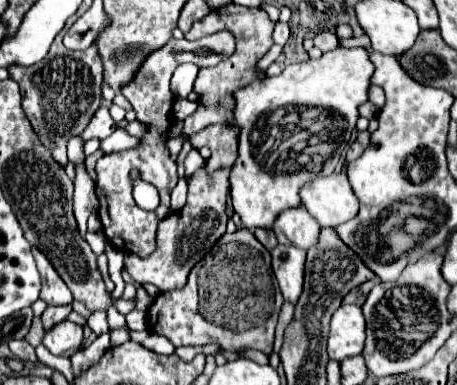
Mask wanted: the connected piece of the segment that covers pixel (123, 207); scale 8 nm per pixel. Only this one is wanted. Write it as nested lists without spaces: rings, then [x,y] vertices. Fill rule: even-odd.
[[[216,32],[216,34],[200,38],[196,42],[172,38],[162,48],[148,54],[144,58],[144,62],[140,64],[140,68],[136,70],[134,78],[122,88],[122,94],[126,96],[126,100],[132,104],[132,108],[136,112],[136,120],[142,122],[148,128],[148,132],[140,138],[140,144],[136,148],[106,154],[96,162],[96,174],[98,174],[96,196],[100,200],[98,216],[104,226],[104,234],[114,248],[118,248],[118,250],[122,248],[126,252],[132,250],[134,254],[138,254],[142,258],[150,256],[150,252],[154,252],[154,228],[158,226],[158,220],[162,220],[170,210],[170,192],[178,182],[178,174],[176,174],[176,162],[170,160],[170,150],[168,150],[166,142],[170,138],[168,132],[174,122],[174,118],[172,118],[174,96],[170,92],[170,78],[172,78],[176,66],[180,66],[184,62],[193,62],[199,68],[214,67],[224,58],[234,54],[234,46],[236,46],[236,42],[230,32]],[[198,50],[208,50],[208,54],[196,54]],[[132,170],[138,170],[140,178],[150,182],[158,190],[160,204],[156,210],[146,212],[134,202],[132,178],[130,178]]]

